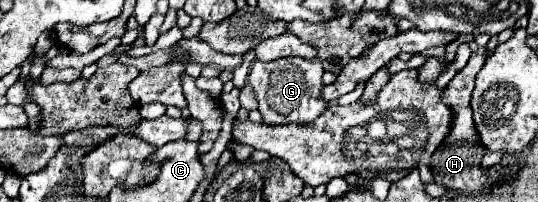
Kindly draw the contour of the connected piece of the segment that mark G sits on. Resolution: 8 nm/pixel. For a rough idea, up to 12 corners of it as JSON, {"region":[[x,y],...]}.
{"region":[[320,58],[256,60],[248,84],[264,124],[326,110]]}

